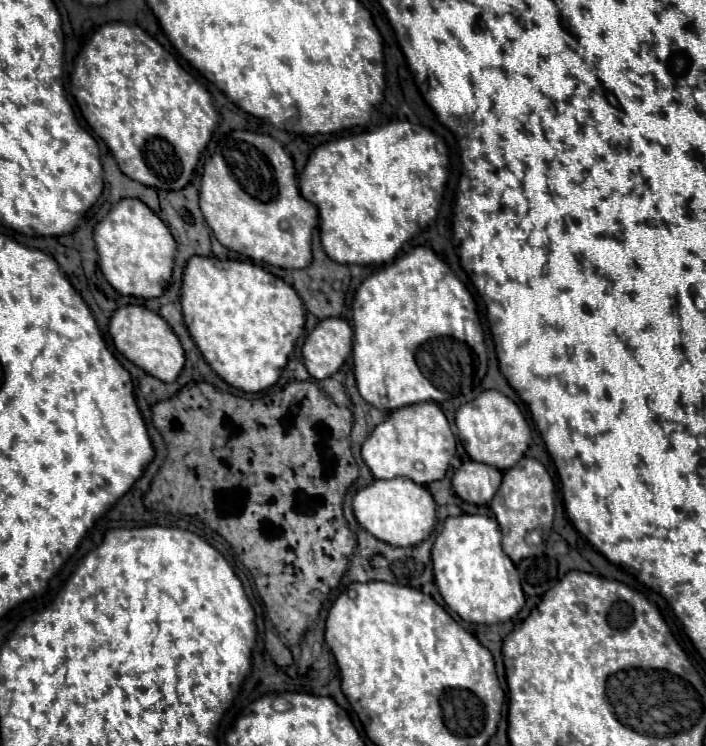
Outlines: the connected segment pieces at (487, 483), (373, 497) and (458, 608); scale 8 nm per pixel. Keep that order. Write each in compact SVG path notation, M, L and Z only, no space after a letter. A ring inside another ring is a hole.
M475 460L463 462L453 474L453 490L471 504L489 504L501 484L501 470Z
M393 478L375 480L361 488L353 496L353 512L357 522L375 538L393 546L415 546L429 538L437 518L437 504L425 486L413 484L409 478Z
M481 514L449 516L431 548L435 584L445 604L465 622L499 624L511 620L525 604L515 564L501 550L501 530L495 518Z

